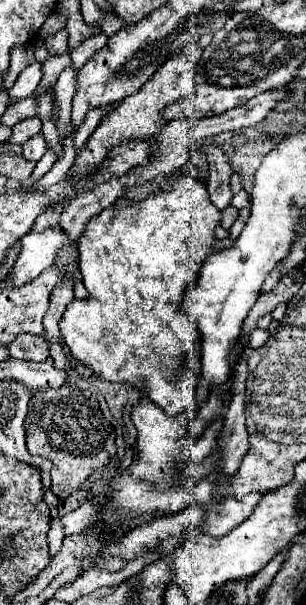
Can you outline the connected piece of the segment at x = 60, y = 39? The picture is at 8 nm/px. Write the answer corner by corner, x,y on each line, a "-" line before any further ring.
65,28
59,30
59,32
55,32
55,34
51,34
51,36
47,36
47,40
45,40
45,44
47,44
47,54
49,54
49,56
65,54
65,52
67,52
67,38
69,38
69,34
67,34

